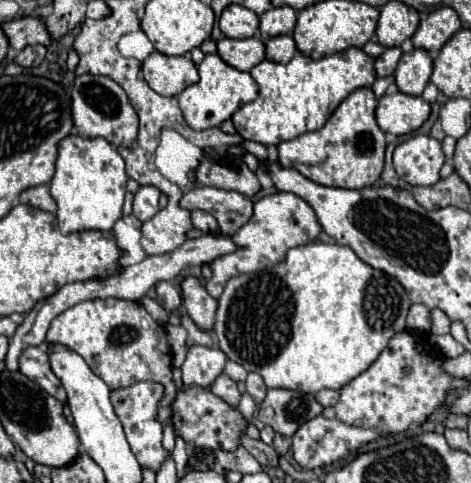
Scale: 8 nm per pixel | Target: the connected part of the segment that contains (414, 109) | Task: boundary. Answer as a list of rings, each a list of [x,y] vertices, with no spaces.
[[[396,92],[382,96],[376,108],[376,122],[384,132],[404,136],[418,130],[430,116],[430,104],[420,96]]]

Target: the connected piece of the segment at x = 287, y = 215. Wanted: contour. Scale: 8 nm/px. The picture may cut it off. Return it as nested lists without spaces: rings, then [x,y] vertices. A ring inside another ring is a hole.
[[[276,192],[272,196],[258,200],[254,204],[252,220],[248,224],[244,224],[232,236],[232,240],[240,246],[240,250],[234,254],[220,256],[218,260],[214,260],[210,264],[212,266],[212,278],[208,280],[208,294],[214,298],[220,298],[226,282],[232,276],[238,276],[244,272],[256,272],[256,270],[266,268],[266,266],[274,266],[274,264],[284,260],[286,250],[300,246],[300,244],[308,244],[318,234],[320,234],[318,218],[316,218],[314,210],[310,208],[310,204],[306,200],[302,200],[300,196],[290,194],[290,192]]]

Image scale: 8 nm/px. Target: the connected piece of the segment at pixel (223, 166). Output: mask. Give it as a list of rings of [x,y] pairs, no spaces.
[[[204,152],[204,158],[196,170],[196,180],[202,186],[214,186],[222,190],[234,190],[248,198],[260,192],[258,176],[244,164],[240,156],[226,152]]]

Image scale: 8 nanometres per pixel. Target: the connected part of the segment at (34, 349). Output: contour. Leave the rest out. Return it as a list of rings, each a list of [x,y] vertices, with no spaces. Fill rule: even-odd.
[[[30,346],[20,356],[20,372],[40,384],[48,394],[56,396],[60,402],[66,402],[66,392],[62,390],[60,380],[50,370],[50,358],[46,348],[42,346]]]

